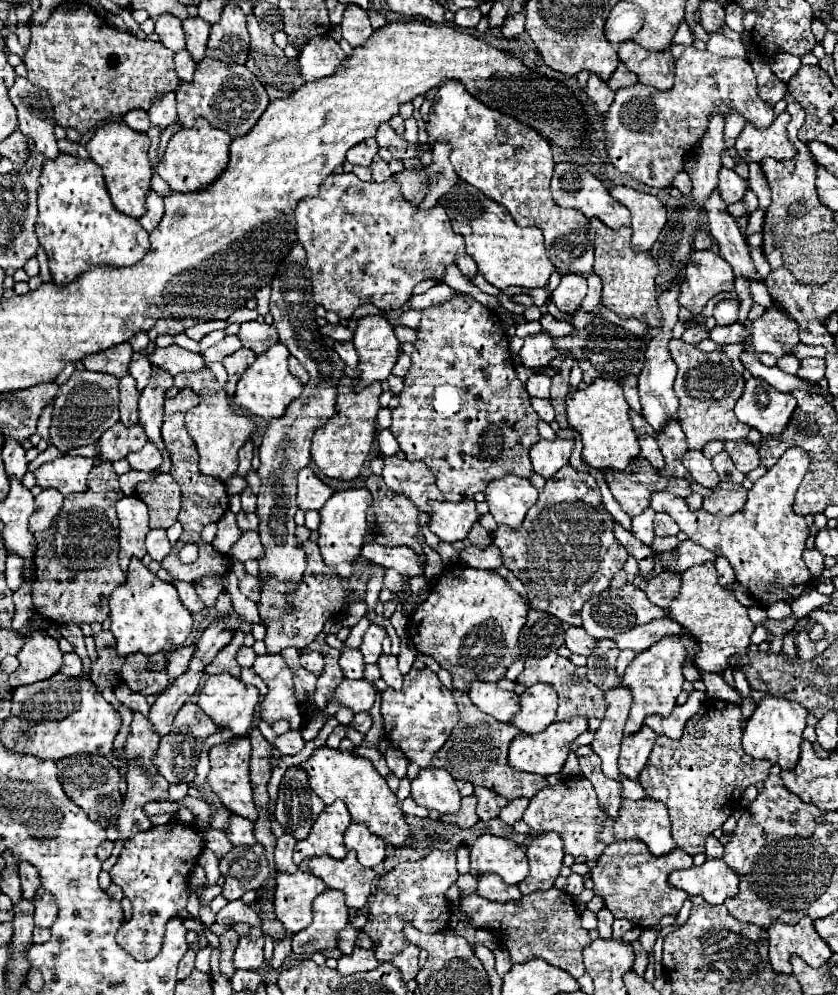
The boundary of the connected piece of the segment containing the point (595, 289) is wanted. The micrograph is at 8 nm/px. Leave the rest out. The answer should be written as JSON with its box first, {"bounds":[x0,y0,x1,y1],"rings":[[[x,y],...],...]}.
{"bounds":[582,273,602,311],"rings":[[[590,273],[588,275],[588,295],[582,301],[582,309],[594,311],[594,307],[598,307],[600,303],[602,303],[602,283],[596,273]]]}

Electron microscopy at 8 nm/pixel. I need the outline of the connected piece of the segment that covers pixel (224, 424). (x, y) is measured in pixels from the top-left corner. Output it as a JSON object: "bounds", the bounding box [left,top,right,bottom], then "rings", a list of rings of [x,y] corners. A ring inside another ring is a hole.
{"bounds":[186,383,256,481],"rings":[[[200,383],[194,389],[196,395],[200,397],[200,405],[192,407],[186,413],[186,429],[188,429],[188,433],[192,435],[192,439],[198,447],[200,471],[204,475],[212,475],[220,481],[228,481],[238,467],[238,449],[246,441],[250,441],[250,437],[256,433],[256,423],[246,415],[234,413],[224,391],[214,391],[214,389],[204,391],[202,387],[206,387],[206,385]]]}

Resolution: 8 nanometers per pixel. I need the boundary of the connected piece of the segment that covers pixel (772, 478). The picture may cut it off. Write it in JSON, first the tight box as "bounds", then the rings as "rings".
{"bounds":[650,447,814,607],"rings":[[[796,447],[788,449],[778,459],[778,463],[768,469],[766,475],[762,475],[748,491],[748,501],[744,509],[730,517],[716,517],[704,509],[690,511],[682,497],[666,491],[654,491],[650,497],[650,507],[656,513],[668,513],[694,543],[702,545],[708,551],[714,551],[716,555],[726,557],[740,585],[754,597],[758,597],[764,607],[778,599],[792,603],[798,595],[814,589],[814,579],[802,561],[808,527],[804,517],[796,517],[796,513],[792,513],[794,493],[806,471],[808,453]]]}

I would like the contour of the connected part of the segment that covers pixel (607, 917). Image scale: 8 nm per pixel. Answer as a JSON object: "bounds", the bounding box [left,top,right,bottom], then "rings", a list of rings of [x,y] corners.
{"bounds":[596,907,614,937],"rings":[[[602,907],[596,915],[598,915],[598,931],[600,931],[600,937],[612,937],[612,921],[614,921],[614,915],[610,913],[610,909]]]}

